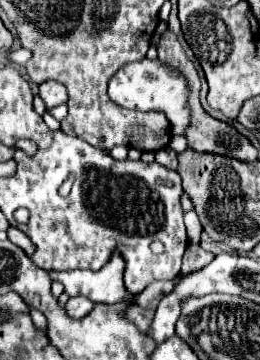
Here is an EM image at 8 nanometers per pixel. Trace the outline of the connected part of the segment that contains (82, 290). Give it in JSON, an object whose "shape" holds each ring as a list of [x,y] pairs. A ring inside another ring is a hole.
{"shape":[[[118,255],[108,261],[102,271],[68,271],[50,273],[52,281],[60,281],[70,297],[84,295],[94,303],[120,303],[132,299],[123,281],[125,263]]]}

